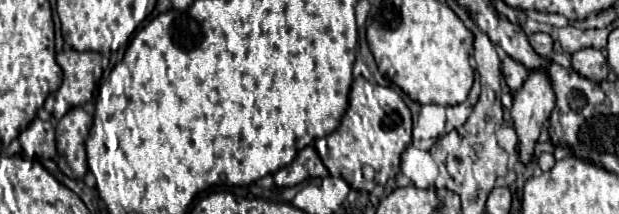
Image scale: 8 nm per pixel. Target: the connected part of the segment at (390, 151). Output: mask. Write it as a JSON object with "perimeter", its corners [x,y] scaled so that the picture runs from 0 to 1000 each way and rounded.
{"perimeter":[[[580,355],[580,364],[574,364],[574,383],[570,383],[570,402],[567,402],[567,449],[564,449],[564,505],[561,505],[561,523],[557,523],[557,542],[554,542],[554,561],[551,561],[551,589],[548,589],[548,598],[544,598],[541,617],[535,617],[532,636],[511,654],[509,692],[535,822],[549,827],[551,818],[551,832],[554,832],[554,841],[557,841],[557,850],[561,850],[564,869],[567,869],[572,883],[582,888],[588,822],[585,780],[599,780],[596,785],[596,799],[601,799],[603,780],[604,869],[607,864],[607,850],[609,860],[616,860],[616,869],[619,869],[619,860],[622,860],[622,850],[625,850],[628,832],[638,832],[638,813],[645,804],[645,748],[648,748],[648,720],[651,720],[651,701],[654,701],[654,692],[658,692],[661,673],[664,673],[664,523],[661,523],[658,486],[651,477],[651,458],[648,458],[648,449],[645,449],[645,439],[641,439],[638,421],[628,407],[619,407],[612,393],[596,383],[595,374],[586,364],[586,355]]]}

